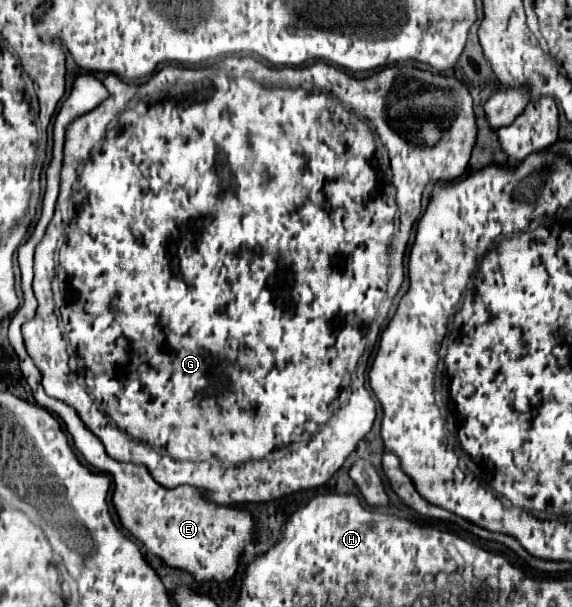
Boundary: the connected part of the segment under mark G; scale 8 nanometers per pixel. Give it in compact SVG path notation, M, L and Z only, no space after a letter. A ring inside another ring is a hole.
M236 57L236 79L220 75L212 65L198 69L166 65L142 85L134 87L114 75L108 75L104 79L104 87L110 97L94 111L82 115L82 119L74 119L70 129L66 129L60 179L62 191L70 191L66 197L72 199L70 205L74 205L74 217L70 219L68 215L64 221L66 213L62 211L62 193L56 215L50 221L44 239L38 243L34 257L34 293L38 299L38 311L32 321L22 325L22 337L28 353L42 373L46 393L74 407L86 427L104 443L106 453L112 459L146 465L154 481L162 487L204 487L210 501L232 505L264 503L324 485L342 467L364 435L368 435L376 419L376 403L364 389L364 372L404 280L404 237L410 235L412 225L420 215L422 193L426 185L442 179L456 179L466 171L478 137L474 99L468 85L454 77L418 69L412 63L394 63L370 77L354 79L326 63L314 63L302 69L272 69L252 57ZM130 109L134 109L134 115L124 115L124 111ZM250 147L254 149L254 173L250 173ZM358 147L366 151L366 163L350 163L350 155L358 159ZM316 153L318 173L314 173L314 177L318 177L318 215L314 217L314 211L304 209L308 199L304 179L310 173L306 163L308 159L314 159ZM62 235L66 239L58 249L58 263L62 265L60 277L64 279L64 305L56 313L50 283L54 279L54 251ZM94 283L102 283L102 291L106 291L106 299L102 299L102 303L94 303Z

